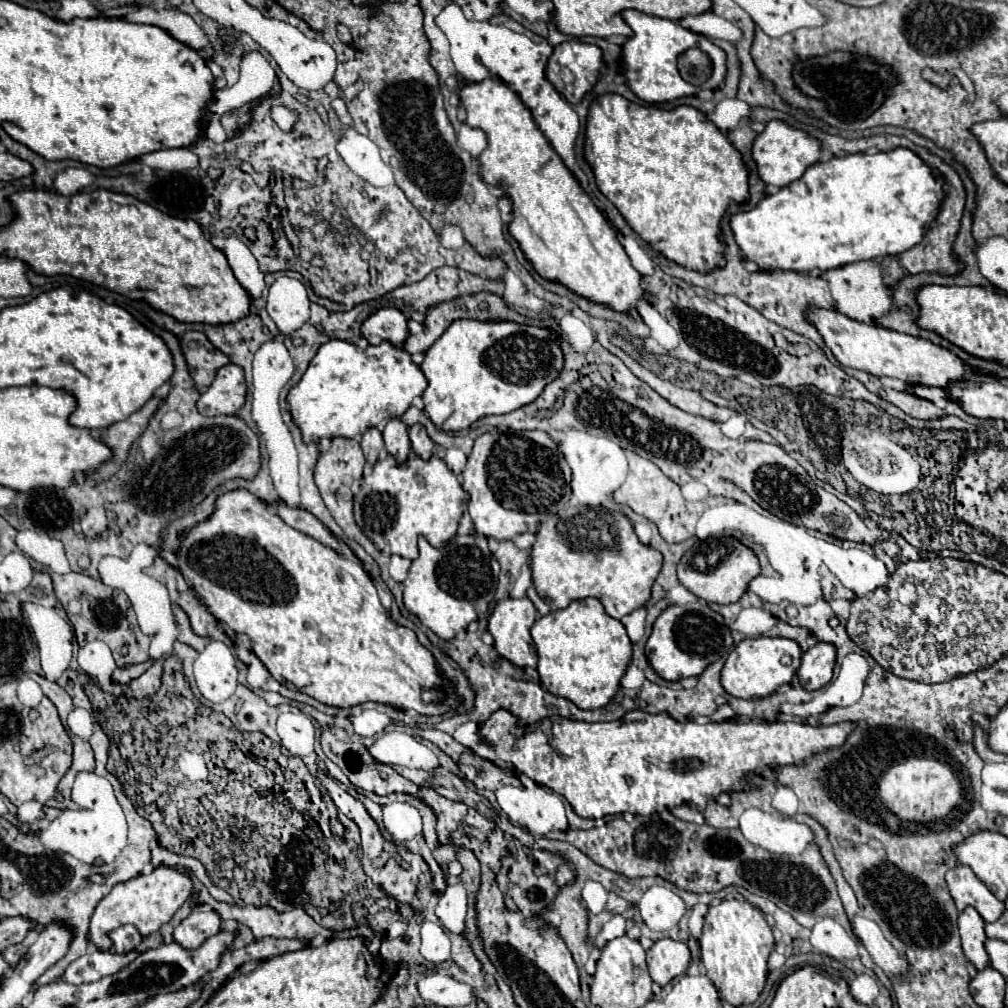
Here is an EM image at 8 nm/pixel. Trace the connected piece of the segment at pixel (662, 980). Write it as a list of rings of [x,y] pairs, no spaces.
[[[660,939],[648,949],[648,971],[652,981],[660,987],[668,985],[678,975],[684,975],[688,965],[690,949],[682,941]]]

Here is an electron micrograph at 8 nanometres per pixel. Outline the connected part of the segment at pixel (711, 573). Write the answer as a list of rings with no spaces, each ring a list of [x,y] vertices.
[[[734,537],[706,539],[694,545],[678,563],[680,585],[684,585],[698,599],[704,599],[706,603],[718,603],[718,605],[736,603],[742,597],[742,593],[748,589],[748,583],[758,573],[760,573],[760,565],[756,555]]]

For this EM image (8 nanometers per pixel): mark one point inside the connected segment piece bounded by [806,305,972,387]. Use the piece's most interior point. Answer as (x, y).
(882, 352)

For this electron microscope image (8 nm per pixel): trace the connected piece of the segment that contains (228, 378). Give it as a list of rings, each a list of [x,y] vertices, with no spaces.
[[[228,363],[216,371],[212,385],[200,395],[196,409],[202,415],[236,415],[244,405],[244,395],[244,371],[238,365]]]

